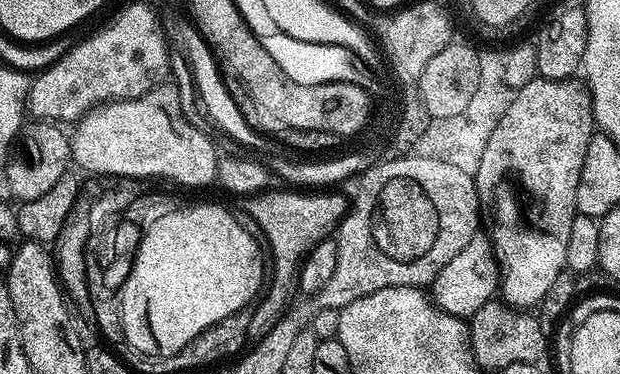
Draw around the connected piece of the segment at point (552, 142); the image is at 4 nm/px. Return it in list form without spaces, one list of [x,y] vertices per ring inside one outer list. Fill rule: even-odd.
[[[559,79],[558,81],[536,81],[532,80],[528,85],[520,87],[513,92],[512,98],[505,108],[501,110],[502,116],[488,137],[488,145],[484,148],[480,167],[474,173],[474,184],[478,194],[478,205],[481,218],[484,220],[484,231],[490,241],[490,248],[494,251],[494,261],[498,267],[500,276],[500,295],[511,308],[534,309],[542,302],[544,293],[552,289],[552,281],[560,277],[560,273],[567,270],[566,258],[568,257],[568,236],[572,230],[572,221],[578,214],[576,205],[576,185],[580,185],[580,169],[584,169],[584,153],[588,153],[588,141],[596,133],[594,122],[594,110],[590,100],[590,92],[581,82],[574,79]]]

